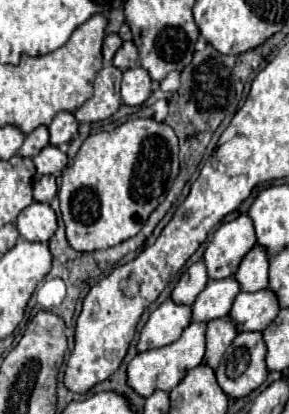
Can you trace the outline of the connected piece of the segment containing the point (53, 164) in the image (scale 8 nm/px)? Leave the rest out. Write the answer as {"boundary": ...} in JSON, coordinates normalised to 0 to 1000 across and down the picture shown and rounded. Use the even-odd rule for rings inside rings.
{"boundary":[[[159,353],[131,377],[118,377],[118,401],[131,425],[194,420],[228,401],[228,372],[201,353]]]}

